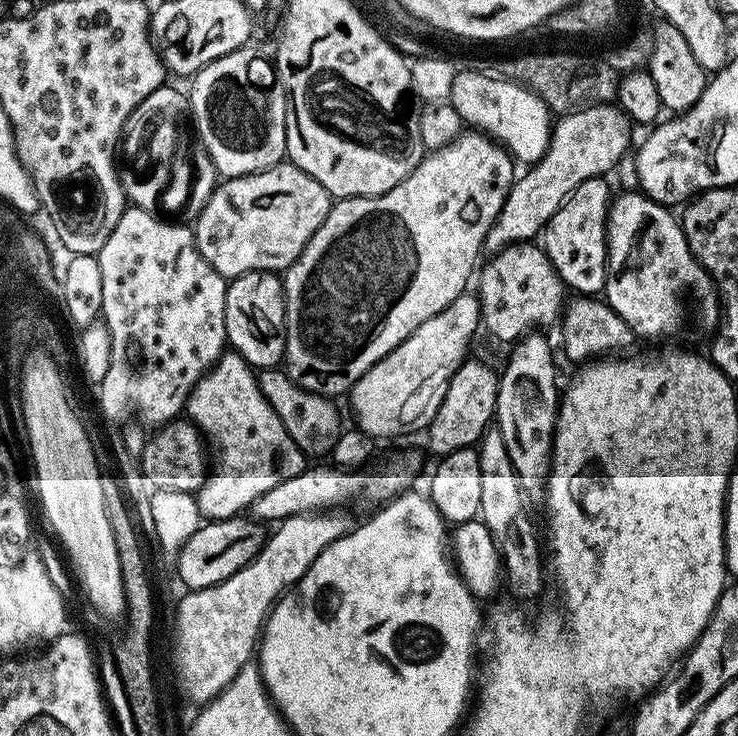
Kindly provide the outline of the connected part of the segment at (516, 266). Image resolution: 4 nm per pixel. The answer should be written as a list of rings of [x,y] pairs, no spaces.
[[[525,242],[525,243],[512,243],[510,245],[506,245],[504,249],[500,252],[495,253],[491,257],[492,261],[489,262],[488,265],[485,266],[484,269],[479,269],[478,272],[478,280],[480,276],[480,290],[478,290],[478,297],[480,301],[480,322],[483,328],[483,331],[488,331],[490,335],[493,336],[496,340],[509,340],[509,342],[515,342],[529,334],[535,333],[537,330],[548,330],[544,328],[548,328],[557,323],[561,319],[562,309],[566,303],[566,295],[564,296],[564,292],[566,293],[566,285],[563,280],[560,279],[560,275],[554,270],[554,266],[548,261],[548,255],[544,253],[543,247],[539,243],[536,242]]]

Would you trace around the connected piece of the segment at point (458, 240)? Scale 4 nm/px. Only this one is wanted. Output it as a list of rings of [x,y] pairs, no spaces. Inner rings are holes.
[[[468,130],[461,134],[452,144],[436,151],[429,151],[421,160],[420,165],[412,171],[398,186],[386,190],[386,194],[381,196],[346,196],[337,199],[333,203],[332,209],[326,214],[326,222],[318,226],[315,234],[306,242],[302,254],[288,268],[283,269],[282,279],[284,282],[284,358],[282,361],[283,371],[288,373],[288,377],[302,390],[310,390],[319,396],[337,398],[343,394],[351,393],[352,387],[390,350],[394,350],[410,334],[448,306],[459,295],[466,292],[469,287],[468,279],[473,279],[472,263],[476,260],[476,255],[481,254],[484,247],[484,239],[492,223],[498,218],[499,211],[502,210],[503,203],[506,202],[507,194],[511,190],[514,181],[512,174],[514,161],[508,154],[508,149],[501,148],[499,144],[490,136],[483,132]]]

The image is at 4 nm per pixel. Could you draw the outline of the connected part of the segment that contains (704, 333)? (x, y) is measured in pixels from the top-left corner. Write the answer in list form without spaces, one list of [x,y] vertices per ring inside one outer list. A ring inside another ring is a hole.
[[[639,190],[624,192],[620,197],[613,199],[608,206],[608,267],[604,274],[603,299],[617,314],[624,319],[636,333],[637,337],[649,336],[652,340],[704,340],[707,341],[719,329],[722,323],[722,309],[720,307],[720,293],[716,291],[716,282],[710,273],[696,261],[690,246],[686,242],[683,223],[672,217],[673,209],[660,204],[657,200],[651,200]]]

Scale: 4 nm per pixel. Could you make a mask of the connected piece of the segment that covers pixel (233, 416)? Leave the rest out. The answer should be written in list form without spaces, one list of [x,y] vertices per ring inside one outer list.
[[[228,350],[216,361],[216,365],[201,378],[188,395],[186,405],[187,419],[191,420],[200,429],[205,441],[216,451],[216,469],[211,469],[210,475],[200,491],[195,493],[196,501],[200,507],[201,517],[209,521],[229,520],[231,516],[239,516],[245,510],[251,509],[252,504],[266,490],[274,490],[278,482],[286,482],[286,478],[294,478],[302,474],[306,467],[306,457],[300,447],[290,438],[286,426],[274,414],[270,402],[266,402],[259,391],[252,390],[249,396],[240,396],[236,400],[236,380],[248,380],[254,376],[252,365],[240,357],[237,352]]]

